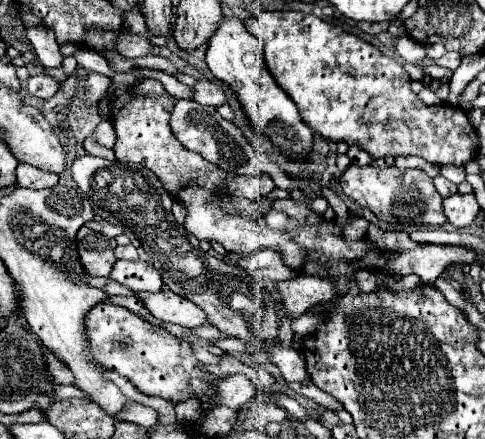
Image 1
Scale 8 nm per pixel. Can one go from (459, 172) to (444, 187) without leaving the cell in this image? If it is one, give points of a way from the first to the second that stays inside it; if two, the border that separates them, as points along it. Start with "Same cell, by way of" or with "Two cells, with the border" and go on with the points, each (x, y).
Two cells, with the border (440, 174), (444, 176), (446, 180), (449, 180), (450, 182), (453, 182), (454, 184), (458, 185)

